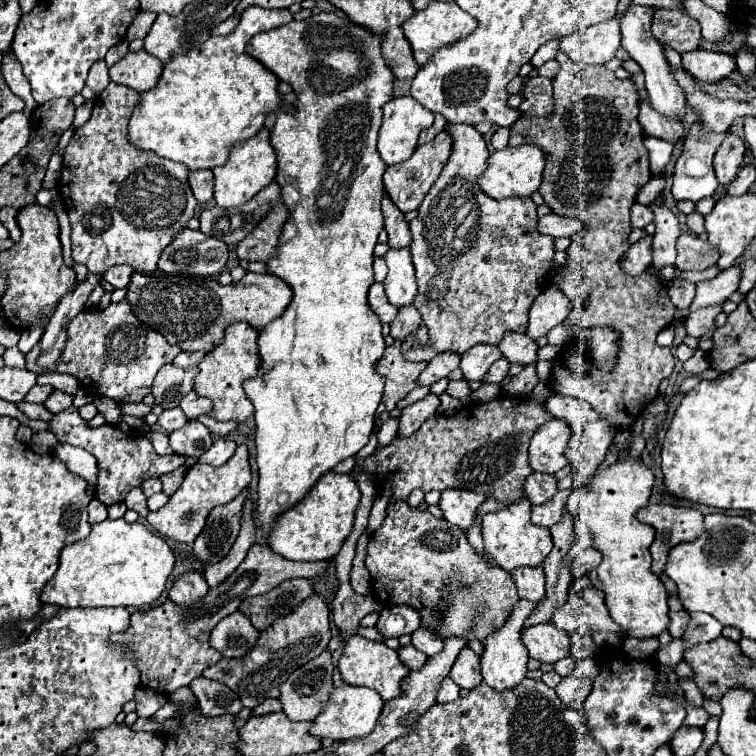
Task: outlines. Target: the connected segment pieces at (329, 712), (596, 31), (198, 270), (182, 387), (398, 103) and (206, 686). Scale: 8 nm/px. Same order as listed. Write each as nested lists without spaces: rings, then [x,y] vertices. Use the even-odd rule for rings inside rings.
[[[353,685],[333,687],[327,705],[323,705],[323,713],[319,713],[319,717],[315,717],[315,723],[311,725],[309,733],[315,737],[331,737],[333,741],[365,737],[375,727],[381,707],[383,707],[383,701],[381,701],[379,693],[375,693],[369,687],[353,687]]]
[[[619,19],[603,21],[591,25],[583,31],[577,31],[559,41],[559,51],[575,63],[585,65],[603,65],[615,57],[615,51],[621,47]]]
[[[183,229],[159,257],[157,269],[171,275],[209,277],[221,273],[227,263],[227,245],[201,231]]]
[[[173,363],[163,365],[151,387],[155,403],[163,409],[177,407],[181,399],[193,389],[195,375],[197,367],[175,367]]]
[[[393,97],[383,105],[383,125],[377,151],[387,165],[409,159],[417,147],[419,133],[433,123],[433,113],[413,97]]]
[[[197,677],[195,681],[189,683],[189,689],[197,697],[197,705],[205,717],[215,717],[225,713],[237,715],[243,709],[239,697],[219,681]]]

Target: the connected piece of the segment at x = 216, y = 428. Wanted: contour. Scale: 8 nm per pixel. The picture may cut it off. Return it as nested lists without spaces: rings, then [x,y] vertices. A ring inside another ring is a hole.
[[[203,415],[201,417],[197,417],[197,419],[192,420],[200,421],[205,426],[207,426],[213,434],[218,436],[221,435],[221,437],[226,436],[238,427],[236,421],[220,422],[207,415]]]

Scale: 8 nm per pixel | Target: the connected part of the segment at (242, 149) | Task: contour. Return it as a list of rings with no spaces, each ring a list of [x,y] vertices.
[[[263,127],[255,137],[239,143],[239,145],[235,145],[235,149],[231,149],[231,157],[227,159],[227,165],[213,169],[213,183],[215,183],[213,199],[223,209],[243,205],[273,181],[275,171],[277,171],[277,155],[269,143],[269,129]]]

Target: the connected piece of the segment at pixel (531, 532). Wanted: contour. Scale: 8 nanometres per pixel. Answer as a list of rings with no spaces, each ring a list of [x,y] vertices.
[[[523,499],[523,501],[517,501],[515,505],[505,505],[499,511],[483,515],[481,529],[483,529],[483,539],[485,539],[485,551],[505,571],[511,571],[521,565],[539,567],[543,563],[543,559],[549,555],[549,551],[553,549],[549,529],[533,525],[529,521],[529,513],[531,513],[531,503],[527,499]]]

